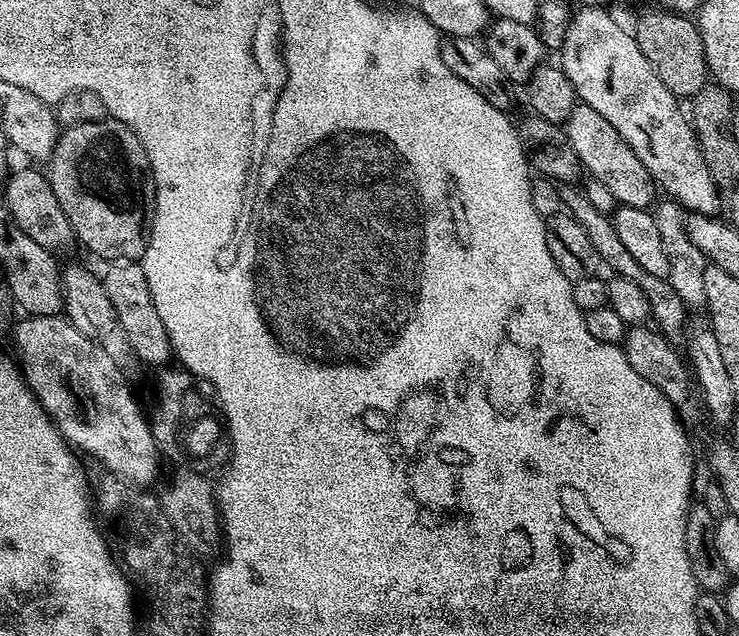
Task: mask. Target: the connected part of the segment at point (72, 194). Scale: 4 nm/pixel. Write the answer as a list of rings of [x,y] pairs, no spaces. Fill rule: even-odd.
[[[111,118],[67,125],[61,131],[60,137],[56,139],[54,150],[46,164],[46,175],[50,186],[54,190],[54,198],[58,198],[58,206],[62,206],[62,210],[72,227],[72,235],[77,241],[81,240],[94,255],[101,256],[101,261],[104,262],[109,260],[140,260],[143,257],[146,246],[148,245],[148,233],[150,231],[150,221],[154,207],[154,185],[152,183],[152,167],[148,161],[146,150],[131,128],[127,128],[122,121]]]

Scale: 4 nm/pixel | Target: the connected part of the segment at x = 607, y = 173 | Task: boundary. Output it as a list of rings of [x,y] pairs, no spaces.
[[[577,103],[576,109],[566,121],[566,131],[570,138],[570,146],[574,146],[574,154],[578,154],[580,159],[581,169],[591,179],[603,182],[610,189],[610,194],[614,194],[617,205],[626,208],[653,207],[657,199],[658,185],[650,170],[642,166],[638,154],[634,154],[634,150],[626,146],[622,134],[618,134],[618,130],[614,130],[614,126],[610,126],[610,122],[606,122],[606,118],[598,114],[598,110]]]

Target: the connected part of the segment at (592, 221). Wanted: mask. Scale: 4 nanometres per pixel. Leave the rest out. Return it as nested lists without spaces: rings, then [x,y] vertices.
[[[564,186],[560,188],[560,202],[561,205],[566,209],[568,215],[574,217],[578,222],[582,222],[582,226],[586,229],[586,235],[590,238],[590,243],[594,246],[594,250],[598,250],[601,261],[605,265],[609,264],[613,269],[611,270],[615,275],[625,276],[630,278],[630,282],[638,282],[638,286],[642,286],[642,294],[646,294],[646,302],[650,302],[650,310],[652,315],[650,317],[651,323],[655,325],[658,331],[673,342],[680,342],[685,339],[686,327],[684,328],[684,323],[687,322],[688,316],[690,316],[689,309],[685,308],[682,298],[678,298],[678,294],[672,289],[671,284],[667,280],[658,278],[654,274],[646,274],[646,270],[642,270],[642,266],[638,266],[638,262],[634,262],[634,258],[626,250],[626,245],[623,244],[618,238],[618,233],[614,231],[614,226],[612,225],[612,217],[607,212],[602,210],[597,210],[593,203],[590,202],[587,191],[581,190],[579,192],[579,187],[576,186]]]

